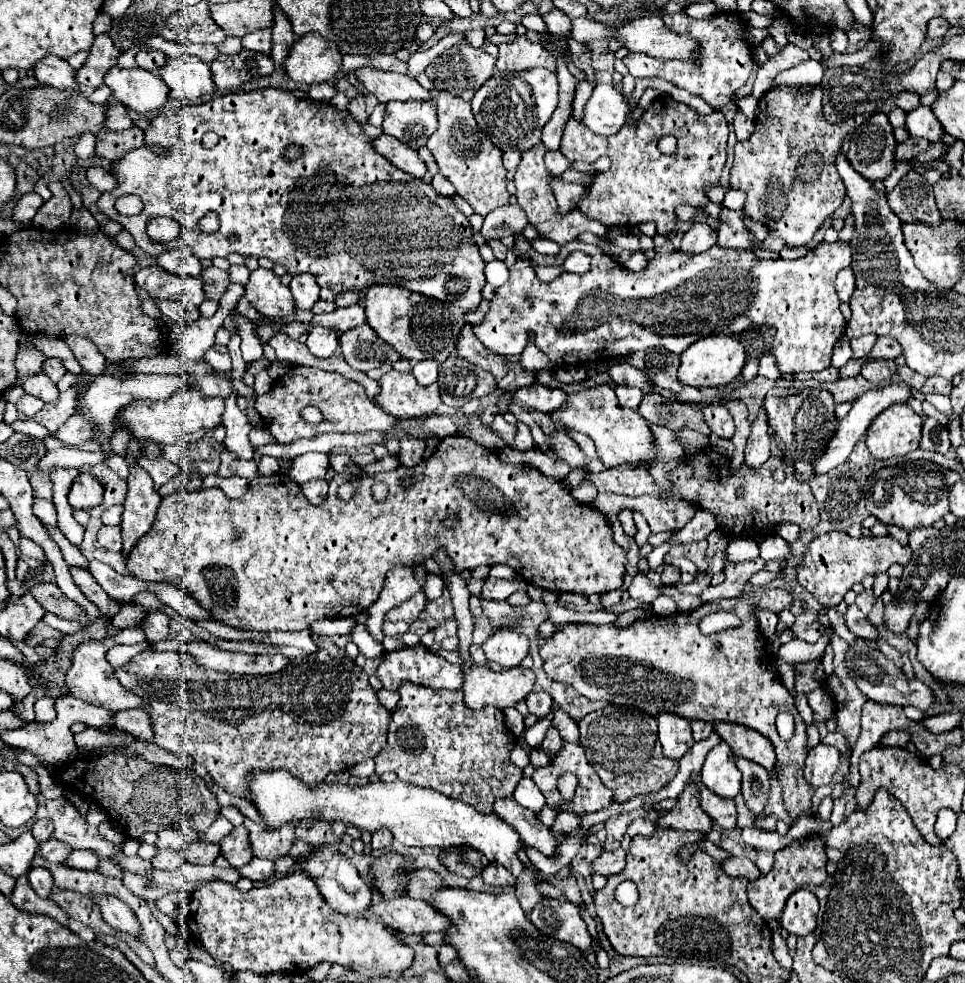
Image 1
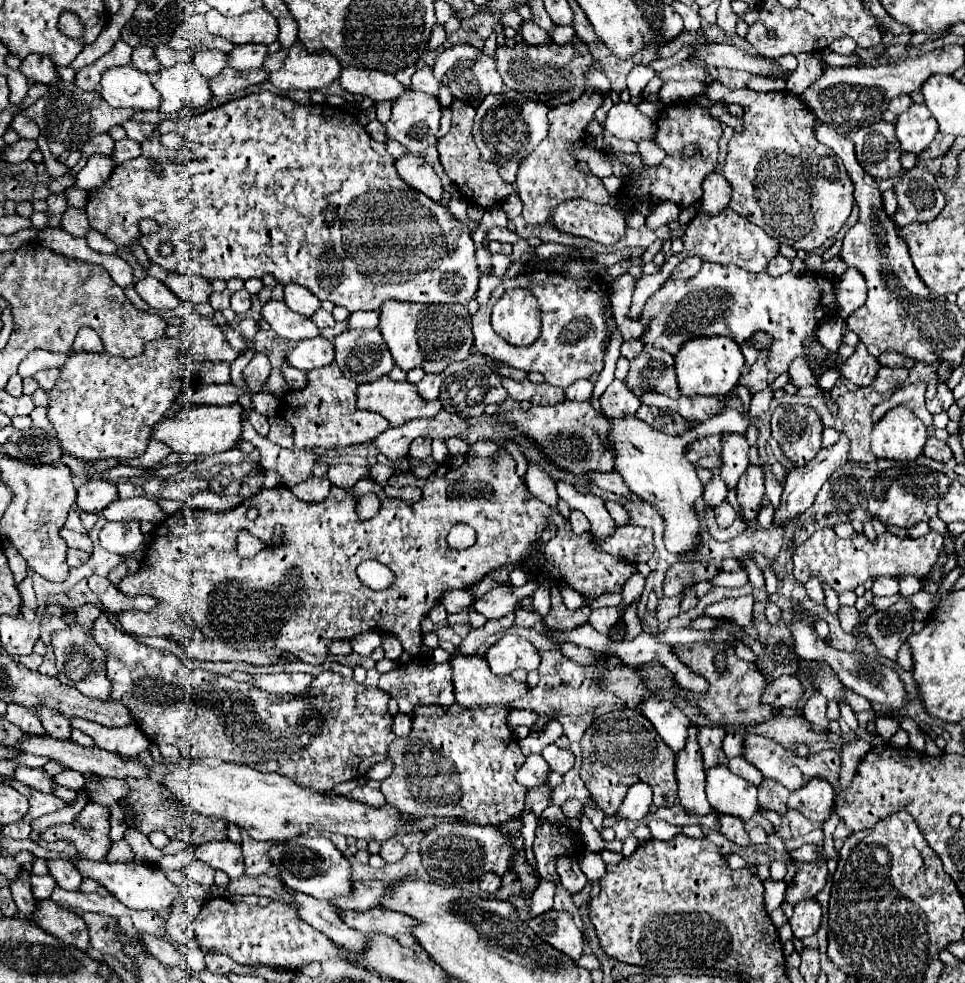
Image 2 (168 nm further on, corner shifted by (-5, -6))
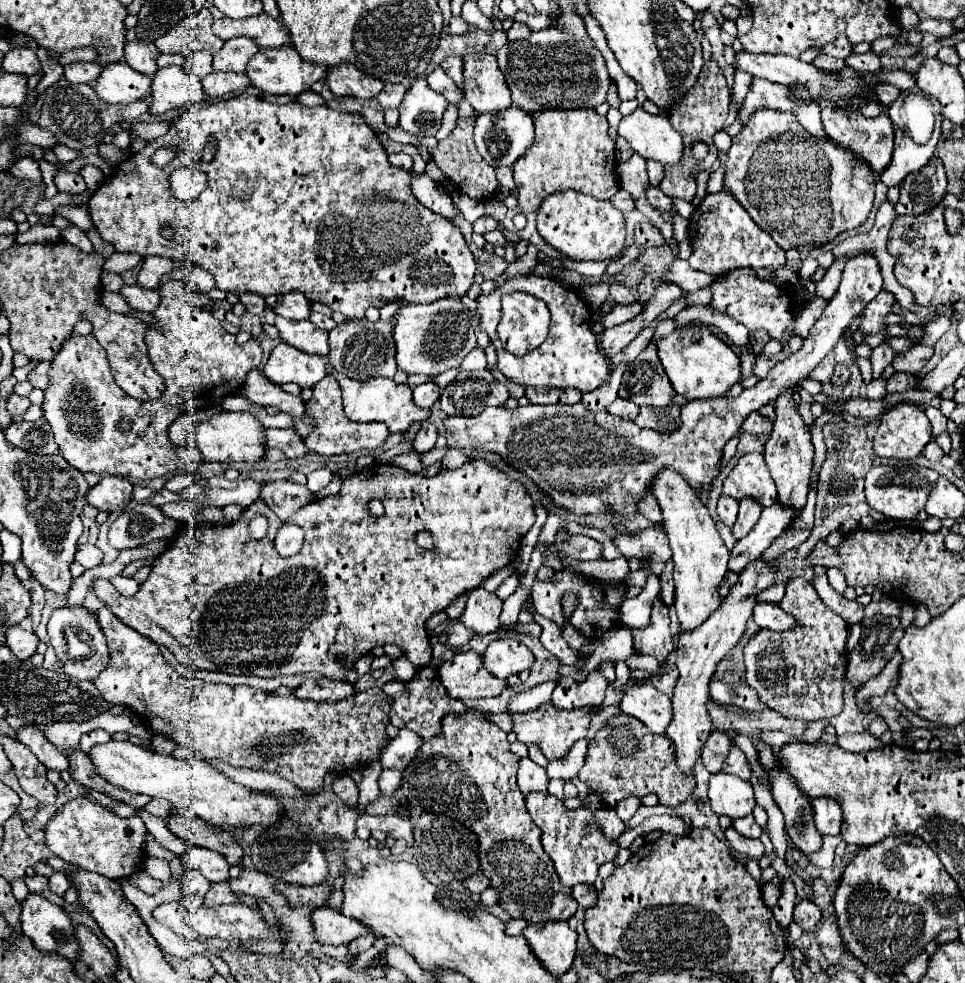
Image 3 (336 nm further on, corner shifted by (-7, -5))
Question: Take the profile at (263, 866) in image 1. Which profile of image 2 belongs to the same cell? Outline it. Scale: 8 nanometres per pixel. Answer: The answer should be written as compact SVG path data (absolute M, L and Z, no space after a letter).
M284 884L284 888L286 888L286 892L292 894L292 898L296 902L298 916L304 922L308 922L312 928L326 934L332 942L336 942L348 950L356 950L356 952L360 952L368 944L366 934L354 932L354 928L342 924L342 910L334 908L332 902L322 902L308 894L294 892L286 884Z

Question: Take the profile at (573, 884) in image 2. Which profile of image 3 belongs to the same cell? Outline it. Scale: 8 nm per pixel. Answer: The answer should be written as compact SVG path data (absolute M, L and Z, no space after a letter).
M576 885L576 887L572 887L572 897L574 897L574 899L578 901L578 905L584 907L584 909L594 907L594 905L596 905L596 899L598 899L594 887L590 887L590 885Z

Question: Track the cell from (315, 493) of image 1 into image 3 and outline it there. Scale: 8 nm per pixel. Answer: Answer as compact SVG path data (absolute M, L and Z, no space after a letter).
M270 481L260 491L260 499L282 519L286 521L294 511L310 503L314 497L306 485L292 481Z

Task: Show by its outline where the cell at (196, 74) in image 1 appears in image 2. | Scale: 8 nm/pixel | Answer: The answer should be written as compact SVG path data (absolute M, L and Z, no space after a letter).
M192 60L162 68L156 76L150 78L154 88L162 94L160 112L164 114L178 112L186 106L204 108L212 98L208 78L194 68Z

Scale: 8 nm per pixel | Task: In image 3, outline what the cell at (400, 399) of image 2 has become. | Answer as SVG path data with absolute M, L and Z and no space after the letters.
M328 369L328 375L332 375L340 389L342 389L342 401L344 401L344 415L350 421L356 423L386 423L390 433L404 433L414 421L424 421L430 415L430 409L420 409L412 401L412 389L408 385L396 385L388 377L376 377L370 381L352 381L332 369Z

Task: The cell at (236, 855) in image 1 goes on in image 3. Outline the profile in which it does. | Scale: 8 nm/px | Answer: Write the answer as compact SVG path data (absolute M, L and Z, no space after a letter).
M188 847L188 851L182 855L182 867L190 869L190 871L200 871L210 883L220 883L220 881L228 881L228 861L216 853L216 851L208 851L202 847Z

